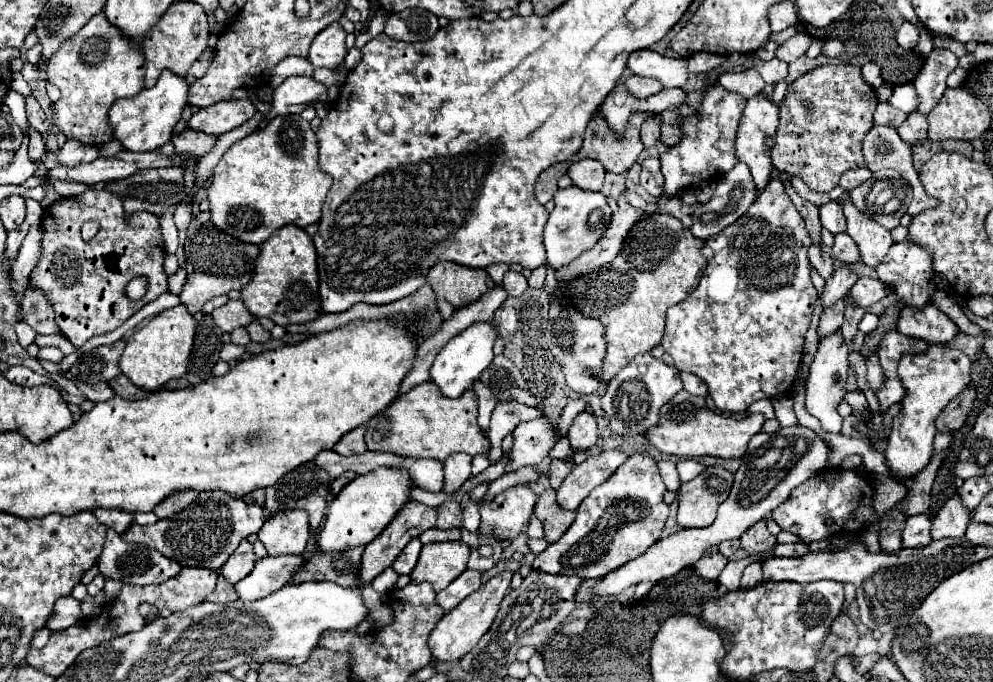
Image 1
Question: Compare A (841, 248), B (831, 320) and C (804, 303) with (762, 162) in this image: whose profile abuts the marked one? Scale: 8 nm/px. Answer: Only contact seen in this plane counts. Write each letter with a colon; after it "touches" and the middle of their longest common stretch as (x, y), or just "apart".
A: apart
B: apart
C: touches (766, 186)

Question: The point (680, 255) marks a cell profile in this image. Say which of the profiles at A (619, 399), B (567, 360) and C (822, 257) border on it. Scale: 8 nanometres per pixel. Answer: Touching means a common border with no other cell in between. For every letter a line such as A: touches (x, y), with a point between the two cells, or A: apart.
A: touches (627, 364)
B: touches (592, 318)
C: apart

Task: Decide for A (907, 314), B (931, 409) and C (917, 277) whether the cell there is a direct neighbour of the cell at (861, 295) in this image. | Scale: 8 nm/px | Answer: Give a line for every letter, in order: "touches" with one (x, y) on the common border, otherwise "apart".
A: apart
B: apart
C: touches (884, 281)

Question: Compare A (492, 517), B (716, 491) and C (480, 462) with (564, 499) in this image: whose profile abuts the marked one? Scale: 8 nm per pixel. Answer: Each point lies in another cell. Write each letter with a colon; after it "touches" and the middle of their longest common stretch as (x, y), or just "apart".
A: apart
B: apart
C: apart

